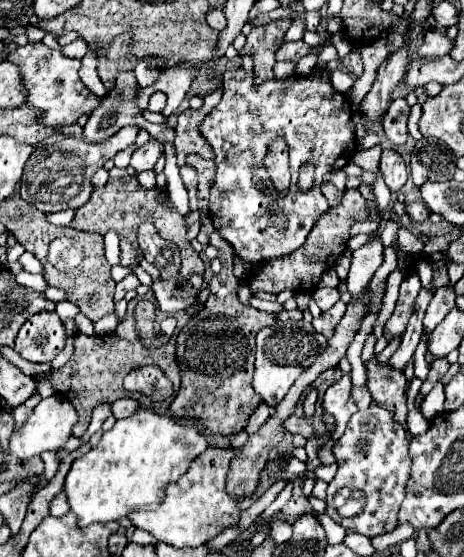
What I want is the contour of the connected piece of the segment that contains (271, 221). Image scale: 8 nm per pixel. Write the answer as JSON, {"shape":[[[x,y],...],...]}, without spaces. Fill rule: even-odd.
{"shape":[[[228,70],[224,72],[224,96],[222,102],[206,114],[206,118],[200,122],[200,134],[208,140],[208,144],[214,150],[214,162],[216,162],[216,180],[210,190],[210,218],[214,226],[220,226],[220,234],[226,242],[232,244],[236,254],[248,262],[256,264],[262,260],[274,260],[284,258],[298,250],[312,226],[316,224],[316,218],[324,214],[330,206],[326,198],[320,192],[318,182],[326,172],[336,170],[336,162],[344,156],[344,164],[350,162],[354,150],[356,150],[356,136],[354,136],[354,124],[352,124],[352,108],[348,98],[342,100],[342,94],[332,88],[332,84],[320,76],[290,76],[284,80],[264,80],[258,88],[254,86],[252,72]],[[276,136],[282,136],[290,146],[290,168],[292,168],[292,184],[288,190],[288,196],[280,198],[274,186],[268,182],[268,174],[262,168],[262,160],[266,156],[268,142]],[[304,164],[316,166],[316,180],[310,190],[298,188],[298,170]]]}

